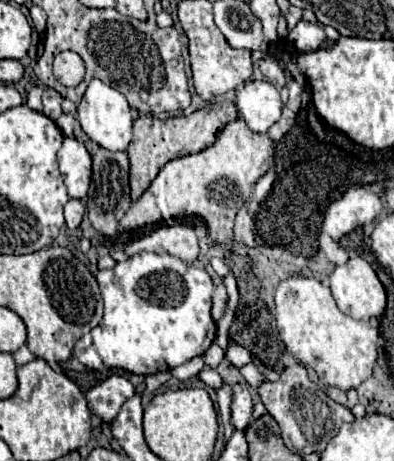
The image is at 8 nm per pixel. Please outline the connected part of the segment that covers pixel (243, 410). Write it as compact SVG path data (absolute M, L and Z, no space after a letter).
M244 383L232 387L232 423L236 429L246 429L252 417L252 397Z

